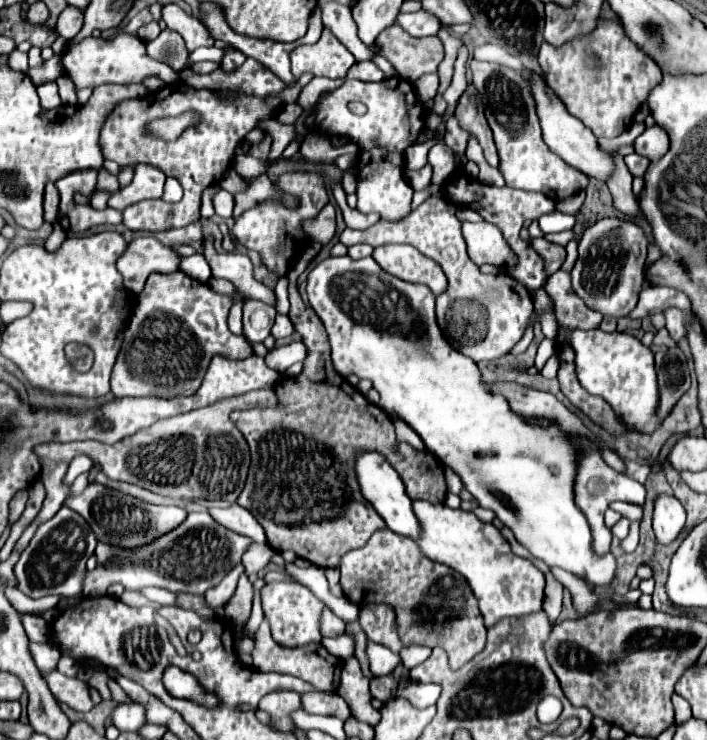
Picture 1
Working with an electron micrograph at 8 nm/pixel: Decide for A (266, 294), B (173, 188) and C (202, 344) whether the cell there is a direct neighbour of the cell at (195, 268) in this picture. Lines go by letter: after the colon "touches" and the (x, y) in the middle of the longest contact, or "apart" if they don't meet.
A: touches (207, 264)
B: apart
C: touches (192, 277)

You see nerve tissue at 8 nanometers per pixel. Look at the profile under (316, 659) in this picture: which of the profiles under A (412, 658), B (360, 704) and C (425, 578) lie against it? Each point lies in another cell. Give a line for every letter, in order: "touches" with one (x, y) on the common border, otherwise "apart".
A: apart
B: touches (340, 676)
C: apart

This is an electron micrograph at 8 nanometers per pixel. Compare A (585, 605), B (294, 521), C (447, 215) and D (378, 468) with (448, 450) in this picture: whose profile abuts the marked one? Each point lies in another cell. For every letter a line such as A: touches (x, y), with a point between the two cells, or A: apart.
A: touches (573, 573)
B: touches (328, 342)
C: touches (446, 337)
D: apart

